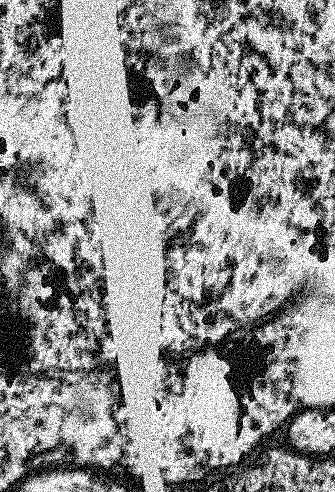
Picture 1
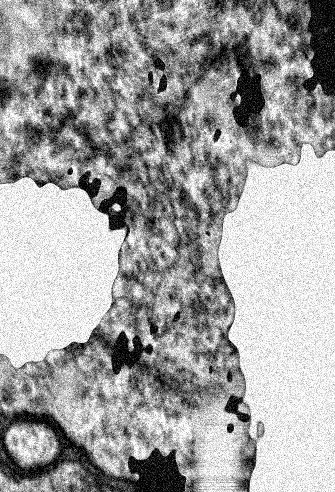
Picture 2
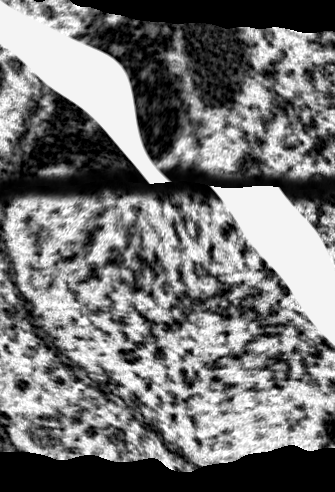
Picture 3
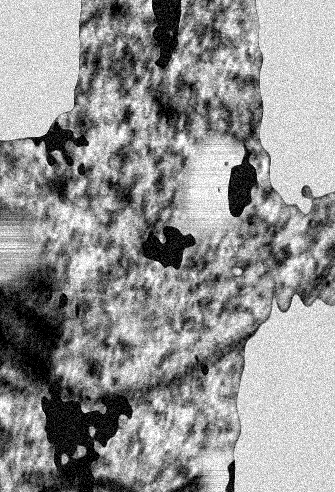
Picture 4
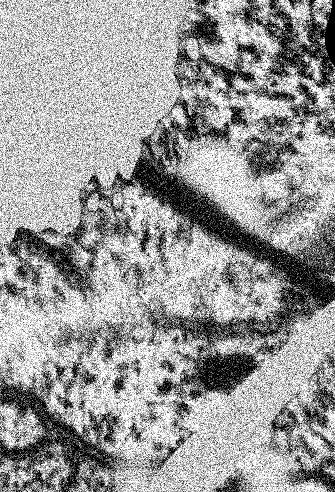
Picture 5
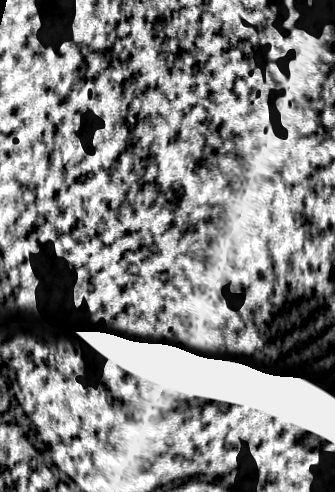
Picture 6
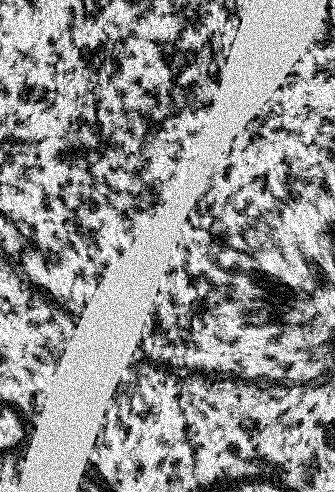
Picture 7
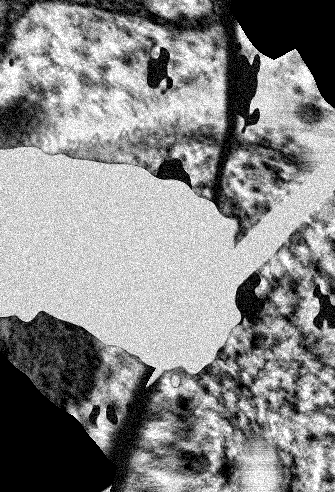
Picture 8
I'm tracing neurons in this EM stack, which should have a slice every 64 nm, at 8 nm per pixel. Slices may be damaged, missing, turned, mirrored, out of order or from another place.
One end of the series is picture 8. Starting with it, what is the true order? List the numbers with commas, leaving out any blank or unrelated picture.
8, 5, 7, 1, 2, 4, 3, 6

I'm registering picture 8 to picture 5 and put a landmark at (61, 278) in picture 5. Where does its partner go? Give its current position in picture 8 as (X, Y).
(212, 124)

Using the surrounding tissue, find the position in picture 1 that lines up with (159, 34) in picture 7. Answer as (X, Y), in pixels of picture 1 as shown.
(196, 41)

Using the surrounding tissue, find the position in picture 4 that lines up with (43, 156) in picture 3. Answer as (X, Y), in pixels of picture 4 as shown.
(45, 370)

